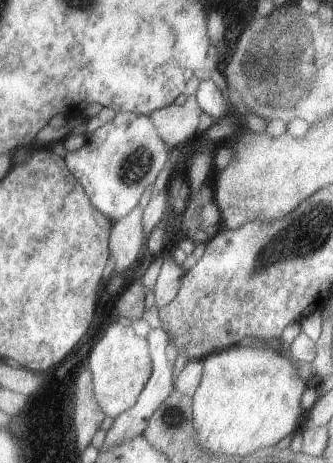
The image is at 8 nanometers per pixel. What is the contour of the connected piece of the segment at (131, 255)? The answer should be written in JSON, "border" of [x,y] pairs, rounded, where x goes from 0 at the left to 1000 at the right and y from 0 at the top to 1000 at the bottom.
{"border":[[[414,447],[390,467],[345,482],[342,505],[333,514],[333,553],[345,562],[342,592],[369,598],[378,583],[390,583],[420,562],[420,549],[441,549],[444,521],[438,518],[432,467],[432,449]]]}

